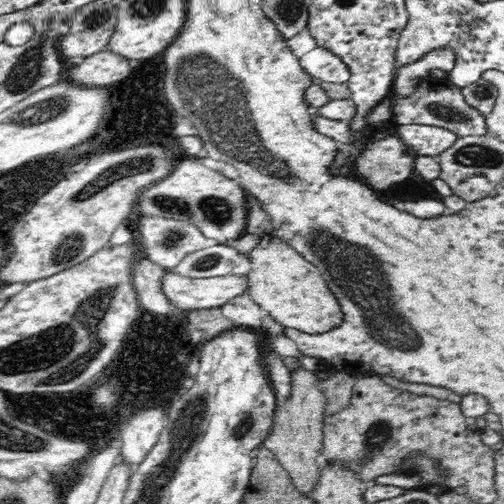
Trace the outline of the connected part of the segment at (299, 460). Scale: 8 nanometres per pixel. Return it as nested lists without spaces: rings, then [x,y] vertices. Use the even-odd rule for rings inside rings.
[[[293,362],[295,372],[291,373],[291,398],[277,402],[274,410],[273,428],[262,446],[271,450],[282,468],[289,472],[293,485],[304,495],[310,496],[319,478],[320,460],[323,448],[323,420],[325,419],[326,397],[314,372],[308,372]]]

